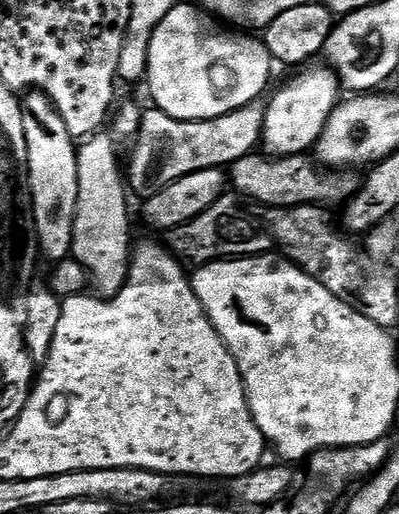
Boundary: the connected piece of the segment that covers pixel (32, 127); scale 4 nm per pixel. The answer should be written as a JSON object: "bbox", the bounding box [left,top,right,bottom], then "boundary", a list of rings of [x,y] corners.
{"bbox":[21,92,79,264],"boundary":[[[29,92],[21,98],[23,136],[27,136],[27,168],[33,201],[33,219],[37,229],[37,244],[42,255],[56,264],[68,259],[73,252],[75,216],[79,204],[78,143],[67,132],[63,116],[47,94]]]}

